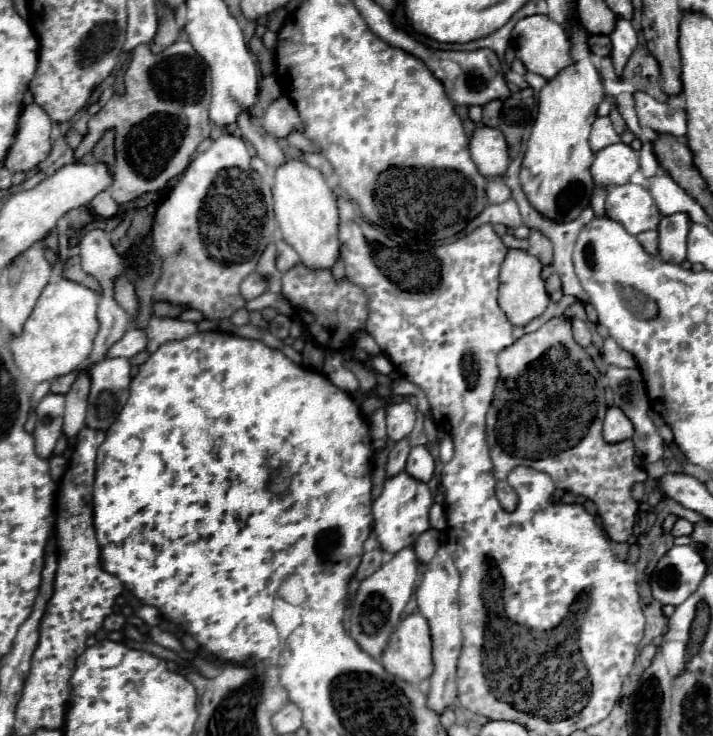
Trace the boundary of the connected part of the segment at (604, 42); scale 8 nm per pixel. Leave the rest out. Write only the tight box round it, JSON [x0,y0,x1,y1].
[588,34,612,58]

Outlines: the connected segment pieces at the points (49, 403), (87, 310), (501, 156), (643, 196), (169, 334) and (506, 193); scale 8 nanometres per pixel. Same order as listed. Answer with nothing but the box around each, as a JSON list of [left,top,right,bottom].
[[32,394,64,458],[8,278,98,384],[470,126,508,176],[606,182,660,236],[146,316,196,354],[486,180,510,204]]

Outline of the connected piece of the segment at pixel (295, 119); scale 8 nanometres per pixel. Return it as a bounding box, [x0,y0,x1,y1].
[264,96,304,138]

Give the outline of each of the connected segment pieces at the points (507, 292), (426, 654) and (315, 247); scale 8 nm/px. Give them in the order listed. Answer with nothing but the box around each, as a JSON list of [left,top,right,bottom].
[[498,248,550,326],[380,614,432,684],[274,158,340,270]]

